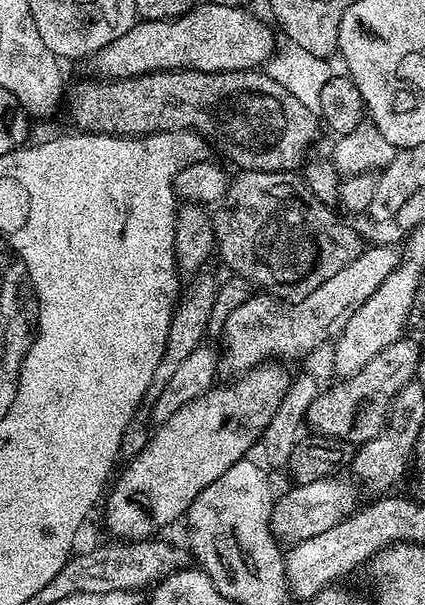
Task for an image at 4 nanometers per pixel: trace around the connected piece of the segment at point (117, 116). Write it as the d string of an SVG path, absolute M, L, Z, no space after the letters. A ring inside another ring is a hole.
M179 70L178 72L148 72L142 76L131 76L129 78L123 78L122 80L99 80L96 78L84 78L77 85L70 87L67 92L67 108L69 104L69 116L74 120L78 125L76 126L80 131L83 132L99 132L107 136L123 136L126 138L136 138L146 134L152 134L155 132L197 132L202 136L206 142L208 142L214 149L217 148L230 160L233 164L238 164L238 169L247 171L247 172L292 172L294 170L300 169L302 167L303 161L306 159L307 154L305 151L312 146L313 143L317 140L317 128L319 129L319 116L316 111L307 106L303 106L303 102L299 102L299 98L295 98L288 92L288 90L283 90L283 86L279 86L279 82L275 82L269 77L268 71L265 70L250 70L247 72L196 72L195 70Z

